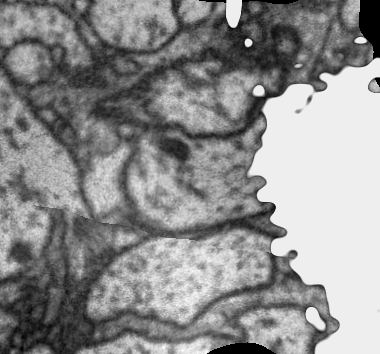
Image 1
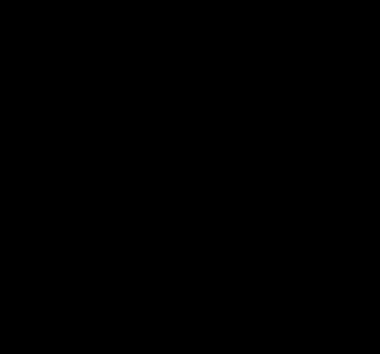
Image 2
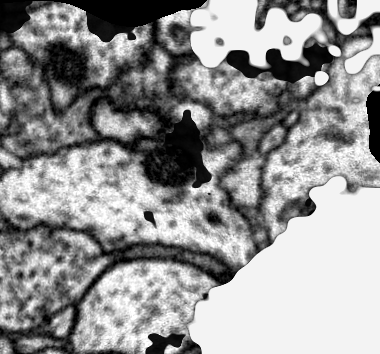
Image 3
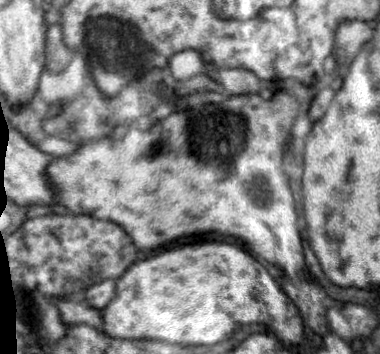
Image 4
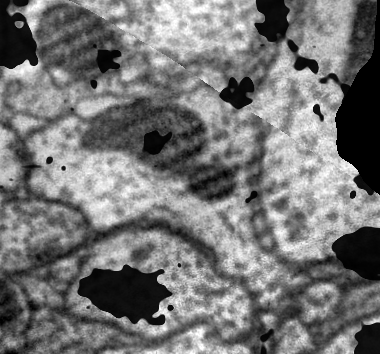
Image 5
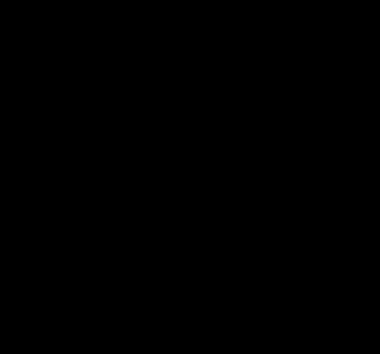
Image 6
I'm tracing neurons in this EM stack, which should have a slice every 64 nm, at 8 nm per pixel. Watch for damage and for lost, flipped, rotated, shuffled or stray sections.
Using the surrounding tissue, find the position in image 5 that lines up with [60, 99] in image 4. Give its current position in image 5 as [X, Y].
[19, 77]

